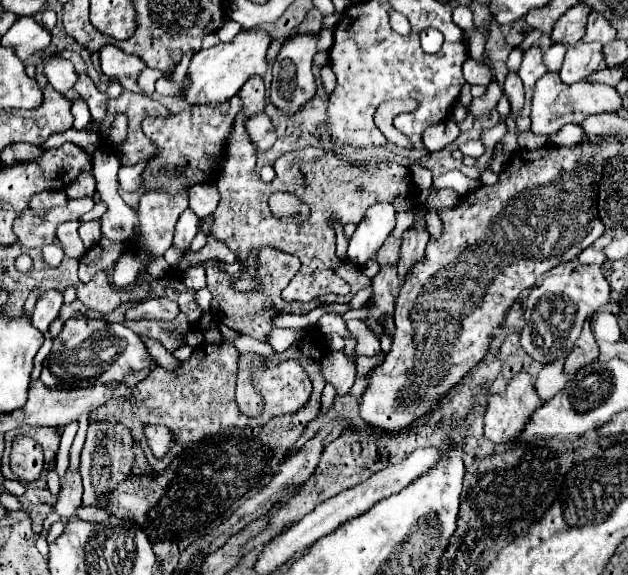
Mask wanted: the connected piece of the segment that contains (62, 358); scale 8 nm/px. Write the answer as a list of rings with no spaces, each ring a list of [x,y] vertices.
[[[70,319],[54,341],[50,355],[44,359],[40,379],[50,389],[88,387],[96,383],[104,385],[110,381],[122,381],[126,375],[134,375],[140,371],[150,373],[156,367],[158,363],[148,353],[142,337],[136,335],[132,329],[96,319]]]

